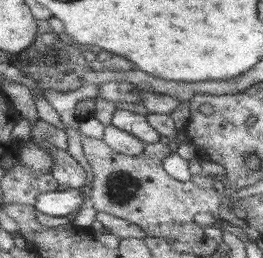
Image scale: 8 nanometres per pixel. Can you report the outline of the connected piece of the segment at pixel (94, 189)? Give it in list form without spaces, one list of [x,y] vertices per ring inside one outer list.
[[[84,135],[81,136],[81,144],[85,158],[93,171],[93,179],[87,190],[91,196],[91,204],[96,210],[96,219],[118,239],[130,237],[144,239],[150,236],[170,241],[200,242],[206,234],[204,234],[204,228],[194,222],[194,216],[200,212],[213,212],[214,217],[218,217],[225,193],[218,192],[212,186],[202,188],[192,181],[180,182],[172,178],[164,166],[165,158],[173,154],[168,144],[148,143],[140,156],[122,154],[110,147],[104,140]]]

